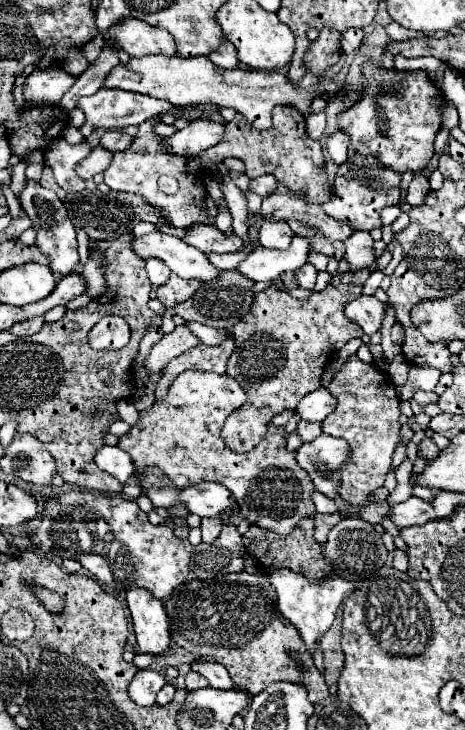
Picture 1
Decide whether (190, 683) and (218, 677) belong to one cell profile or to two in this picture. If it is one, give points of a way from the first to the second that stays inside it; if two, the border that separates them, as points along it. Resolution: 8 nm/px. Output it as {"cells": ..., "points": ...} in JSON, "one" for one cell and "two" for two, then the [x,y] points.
{"cells":"two","points":[[192,670],[198,671],[201,675],[203,675],[203,677],[206,677],[207,681],[209,682],[209,686]]}

